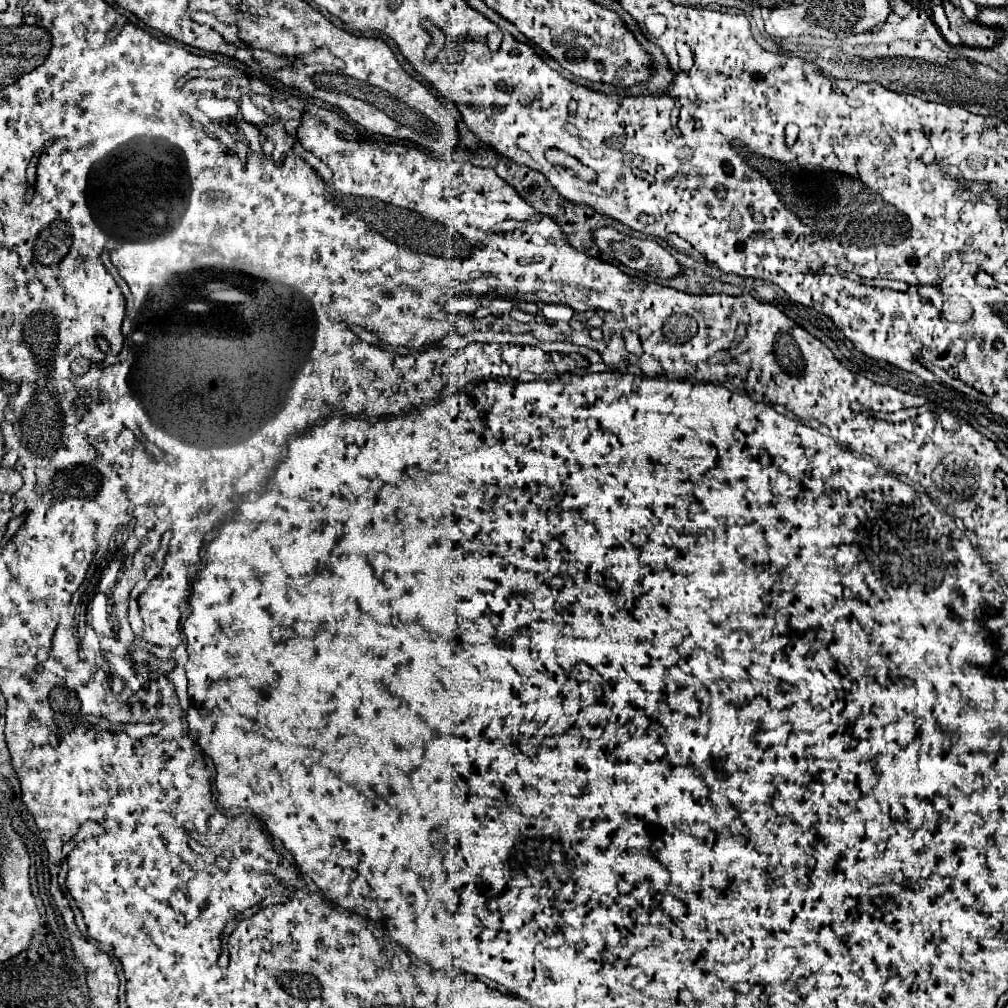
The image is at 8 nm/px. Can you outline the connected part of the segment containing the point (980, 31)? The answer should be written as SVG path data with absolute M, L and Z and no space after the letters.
M945 12L951 30L955 30L961 38L963 44L967 46L975 46L975 48L989 48L995 42L1001 40L1001 30L997 28L987 28L981 26L979 22L975 24L973 20L967 20L963 12Z

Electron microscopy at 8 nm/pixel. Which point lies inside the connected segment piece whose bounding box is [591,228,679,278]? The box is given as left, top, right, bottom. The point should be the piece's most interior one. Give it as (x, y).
(644, 254)

